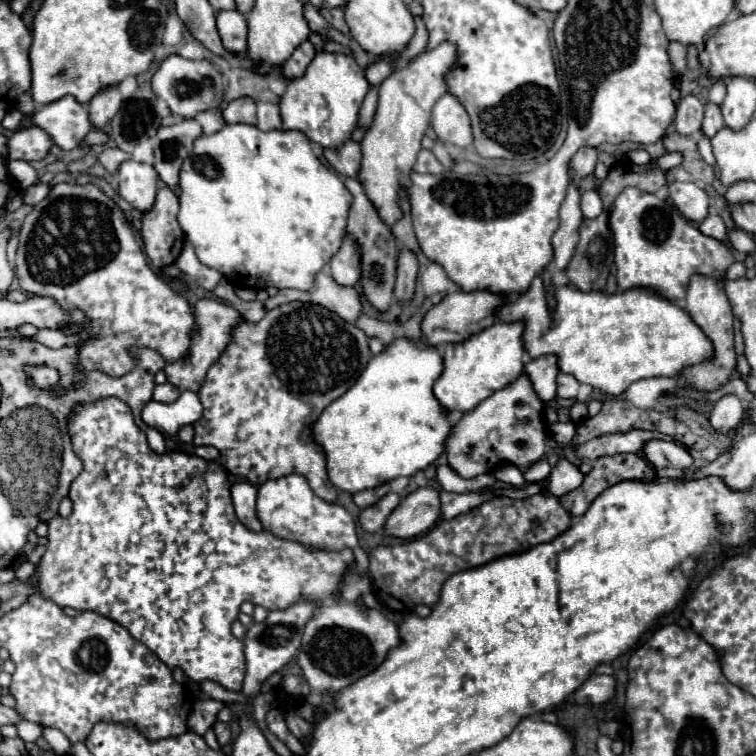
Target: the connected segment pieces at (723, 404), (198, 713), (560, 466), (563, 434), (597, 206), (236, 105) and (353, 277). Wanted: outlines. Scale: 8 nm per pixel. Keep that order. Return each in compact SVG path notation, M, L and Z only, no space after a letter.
M727 395L715 403L715 407L709 415L709 423L717 433L727 435L739 427L741 419L743 419L743 411L745 411L743 403L735 395Z
M199 699L193 705L193 711L189 715L189 729L197 735L203 735L217 719L217 713L225 707L223 701L215 701L215 699Z
M559 461L553 467L543 491L545 491L545 495L563 497L563 495L571 493L573 489L577 489L581 483L583 483L583 473L579 473L577 467L571 465L569 461Z
M553 423L549 427L549 433L557 443L569 443L575 435L575 425L573 423Z
M589 189L581 195L581 211L587 219L599 217L603 213L603 201L595 189Z
M241 97L241 99L231 101L223 109L223 121L225 123L249 123L249 125L255 125L257 123L255 101L251 97Z
M345 237L339 253L329 261L329 273L343 287L359 283L359 251L349 237Z

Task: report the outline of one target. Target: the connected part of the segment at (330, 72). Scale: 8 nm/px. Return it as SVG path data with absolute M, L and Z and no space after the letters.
M321 51L315 55L303 77L291 79L285 95L279 101L283 129L301 131L309 141L315 141L321 147L337 149L351 137L353 129L357 127L359 109L367 91L369 83L363 75L363 69L351 55Z

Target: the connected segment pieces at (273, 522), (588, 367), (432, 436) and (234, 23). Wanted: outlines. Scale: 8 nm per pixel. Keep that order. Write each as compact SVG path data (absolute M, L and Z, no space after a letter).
M287 475L283 479L273 479L273 481L263 483L257 493L257 513L265 531L283 539L299 541L309 549L335 549L335 551L345 549L345 547L353 549L356 565L362 571L359 573L363 577L369 573L367 571L369 559L365 551L361 551L359 547L353 517L339 505L323 503L311 491L311 487L307 485L307 479L303 479L301 475Z
M535 277L529 291L507 299L497 307L495 317L499 323L525 321L523 345L531 359L555 355L561 373L569 373L609 397L621 395L639 379L675 377L683 367L701 363L713 353L711 341L691 317L651 289L607 295L603 291L583 293L569 285L553 285L553 295L555 307L551 309L547 287L541 277Z
M397 339L385 351L375 355L357 383L335 403L325 407L311 429L311 437L325 451L329 481L347 493L363 489L375 489L399 475L413 477L417 471L425 471L443 453L443 443L451 431L447 415L441 411L439 401L433 395L433 383L443 371L443 359L435 347L419 349L407 339Z
M217 11L217 31L225 51L243 55L247 49L247 21L239 11Z

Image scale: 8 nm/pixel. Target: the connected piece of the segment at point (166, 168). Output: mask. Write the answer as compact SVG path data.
M183 119L181 123L175 123L171 127L161 127L157 131L157 143L159 149L155 153L155 171L159 173L159 179L175 187L179 183L179 171L183 161L193 151L193 141L201 137L201 125L195 119Z

